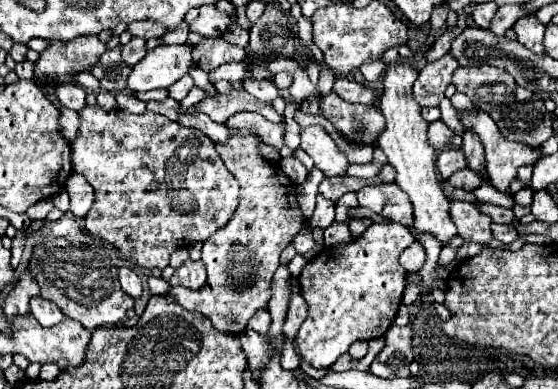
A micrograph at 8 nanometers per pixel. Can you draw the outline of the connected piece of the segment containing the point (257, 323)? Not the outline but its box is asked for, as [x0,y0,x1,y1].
[249,308,271,336]

